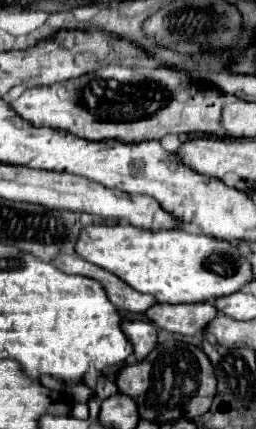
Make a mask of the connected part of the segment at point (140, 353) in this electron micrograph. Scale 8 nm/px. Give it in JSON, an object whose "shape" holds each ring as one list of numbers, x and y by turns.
{"shape":[[138,320,136,322,124,322,122,330,128,336,128,340,134,344,134,358,136,360,144,360,144,356,148,356,152,352,152,348,156,346,158,330,154,324,138,322]]}

